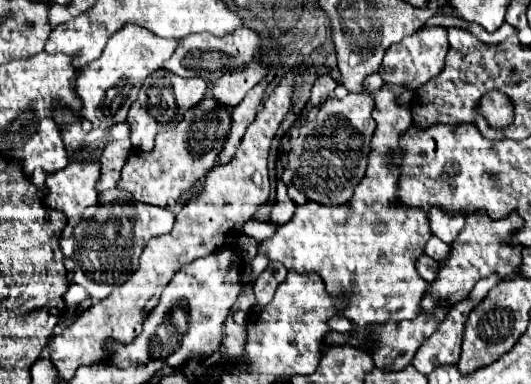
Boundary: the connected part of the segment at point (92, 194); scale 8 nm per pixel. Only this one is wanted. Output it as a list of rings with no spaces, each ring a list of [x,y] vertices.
[[[74,161],[74,163],[68,163],[64,169],[52,173],[46,177],[46,187],[48,187],[48,193],[44,195],[42,203],[48,207],[48,209],[56,209],[56,211],[62,211],[68,219],[64,231],[62,231],[62,239],[66,239],[72,229],[80,223],[82,219],[82,211],[90,205],[96,205],[98,203],[98,191],[96,191],[96,183],[100,179],[100,163],[98,161]]]

